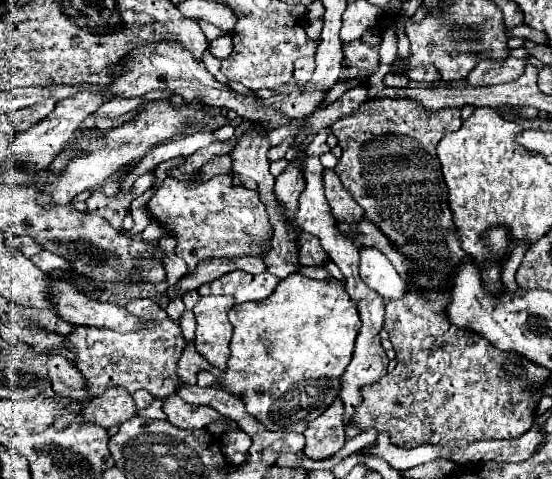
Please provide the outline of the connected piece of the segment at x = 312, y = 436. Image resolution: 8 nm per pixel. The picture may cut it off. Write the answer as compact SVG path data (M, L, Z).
M337 396L333 404L319 416L315 418L309 428L305 430L305 454L313 460L325 460L333 456L337 450L345 446L345 434L343 434L343 402Z

